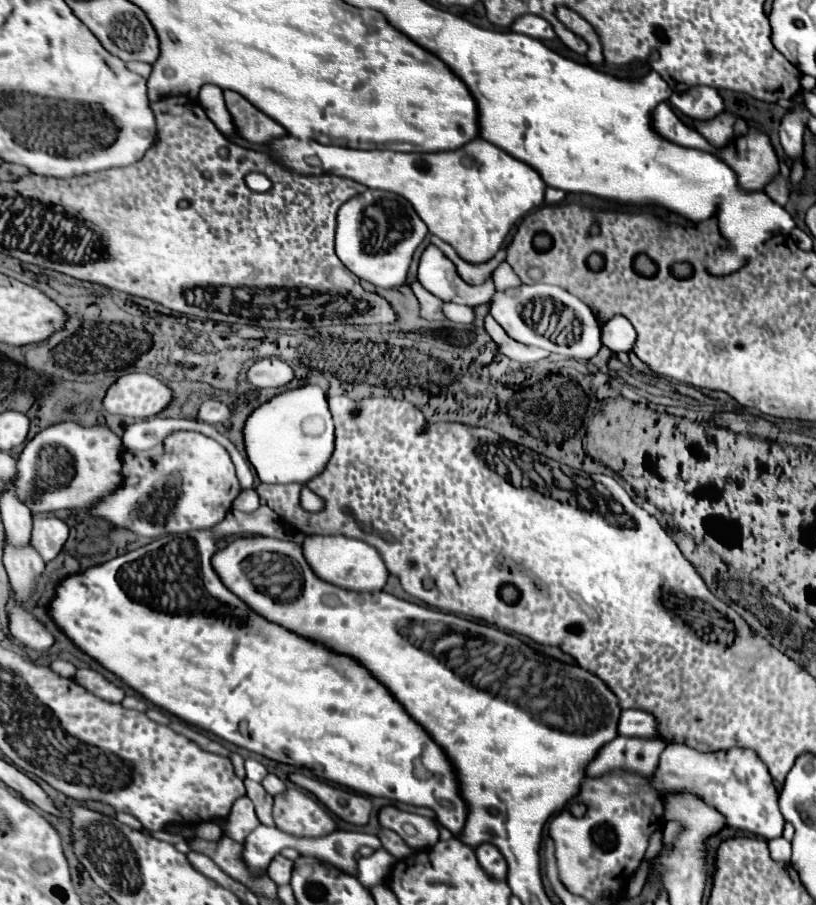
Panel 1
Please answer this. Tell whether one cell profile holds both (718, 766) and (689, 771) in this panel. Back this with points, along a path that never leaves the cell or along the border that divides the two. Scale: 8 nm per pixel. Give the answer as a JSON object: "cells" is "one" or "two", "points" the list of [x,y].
{"cells":"one","points":[[703,770]]}

